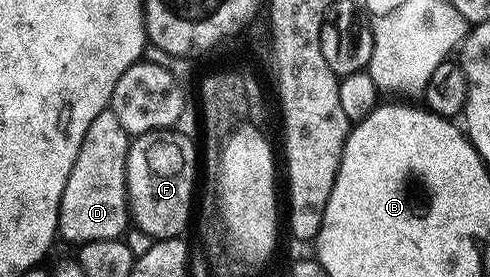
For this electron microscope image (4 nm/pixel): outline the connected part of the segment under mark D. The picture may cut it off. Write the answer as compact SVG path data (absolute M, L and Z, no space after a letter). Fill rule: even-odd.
M112 109L98 112L98 116L90 120L90 128L86 128L86 136L82 136L82 148L78 148L78 160L74 160L74 168L70 168L66 188L60 197L58 234L61 239L83 244L94 240L120 238L129 229L128 182L125 181L124 172L129 145L130 135L126 132L126 128L122 128L118 116L114 116Z

